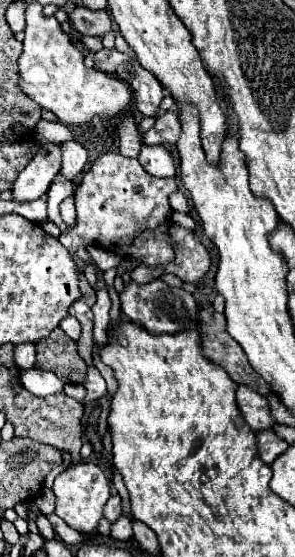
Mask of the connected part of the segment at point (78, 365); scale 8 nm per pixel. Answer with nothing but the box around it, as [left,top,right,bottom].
[36,329,86,383]

